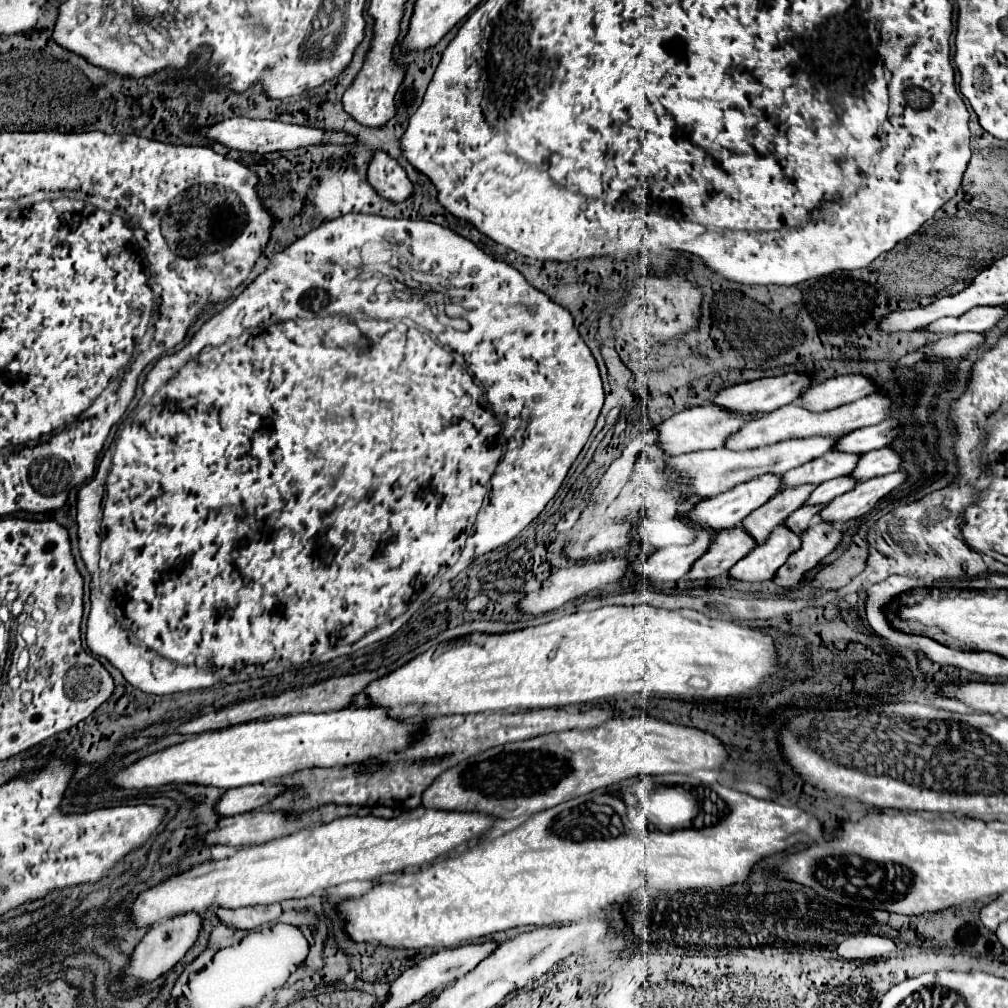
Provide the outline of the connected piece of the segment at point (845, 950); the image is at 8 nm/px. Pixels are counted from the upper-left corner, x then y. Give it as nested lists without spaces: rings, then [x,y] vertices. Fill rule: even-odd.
[[[851,935],[837,947],[837,955],[843,959],[867,961],[881,955],[891,955],[895,951],[895,943],[889,937],[879,935]]]

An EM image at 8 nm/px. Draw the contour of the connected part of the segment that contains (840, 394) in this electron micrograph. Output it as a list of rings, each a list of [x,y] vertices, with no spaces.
[[[859,373],[831,377],[823,383],[813,385],[809,391],[805,391],[801,395],[801,407],[807,407],[809,411],[835,409],[839,405],[857,401],[861,397],[875,393],[877,387],[879,385],[871,377],[859,375]]]

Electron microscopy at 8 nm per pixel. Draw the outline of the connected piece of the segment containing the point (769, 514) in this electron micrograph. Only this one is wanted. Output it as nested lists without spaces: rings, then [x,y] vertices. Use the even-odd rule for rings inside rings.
[[[799,485],[779,491],[765,505],[751,511],[743,519],[743,527],[755,537],[757,543],[763,543],[779,523],[783,523],[795,509],[799,509],[799,505],[803,505],[809,499],[813,489],[815,485]]]

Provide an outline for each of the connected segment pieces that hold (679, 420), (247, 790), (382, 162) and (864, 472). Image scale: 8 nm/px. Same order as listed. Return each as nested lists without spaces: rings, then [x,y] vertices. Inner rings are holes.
[[[709,403],[709,405],[685,409],[685,411],[673,415],[671,419],[663,421],[657,429],[659,429],[659,435],[661,435],[663,451],[667,451],[667,455],[675,457],[675,455],[691,453],[691,451],[723,449],[729,435],[733,435],[735,431],[739,431],[745,423],[749,423],[753,419],[759,419],[759,415],[737,415],[735,411],[725,411],[723,407],[719,407],[715,403]]]
[[[245,785],[239,789],[227,789],[213,809],[219,817],[253,811],[263,807],[267,799],[273,799],[277,793],[279,785]]]
[[[383,151],[373,157],[367,171],[367,179],[381,197],[393,203],[401,203],[413,193],[413,185],[407,179],[403,167]]]
[[[883,447],[883,449],[863,453],[851,475],[859,481],[865,481],[865,479],[873,479],[879,475],[895,473],[901,469],[901,465],[903,465],[901,455],[891,447]]]

